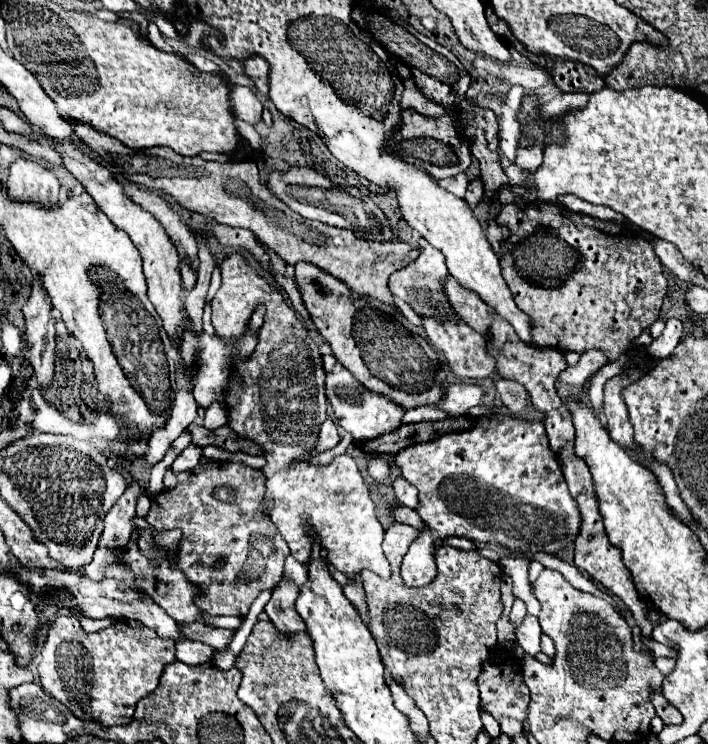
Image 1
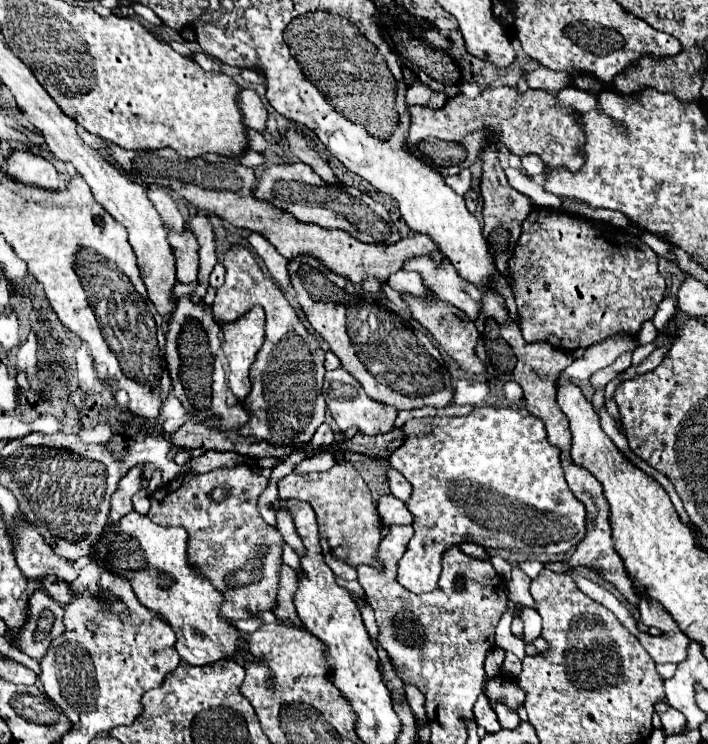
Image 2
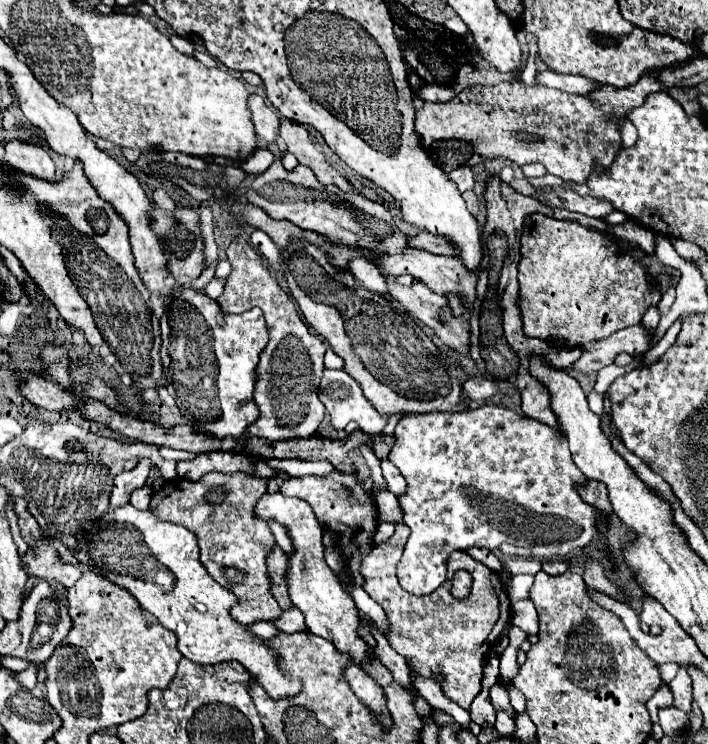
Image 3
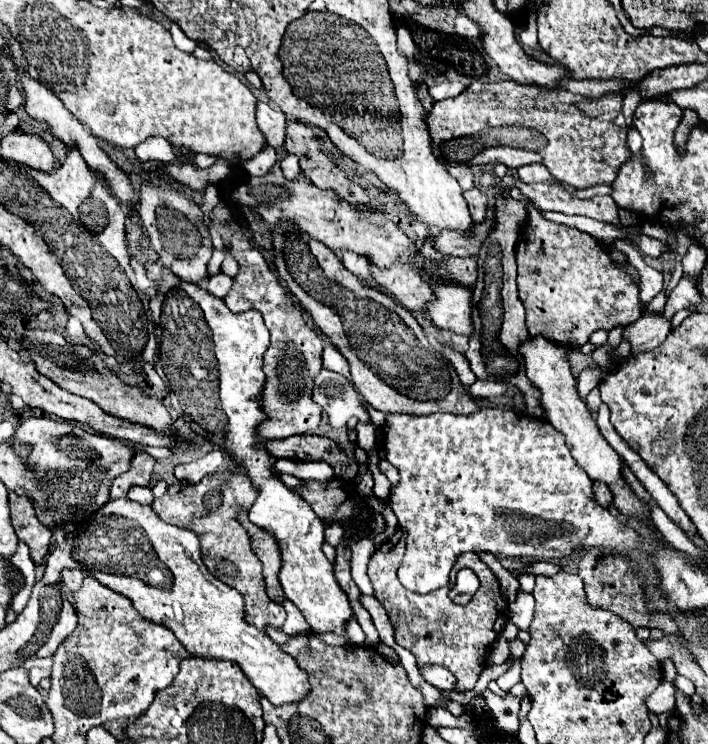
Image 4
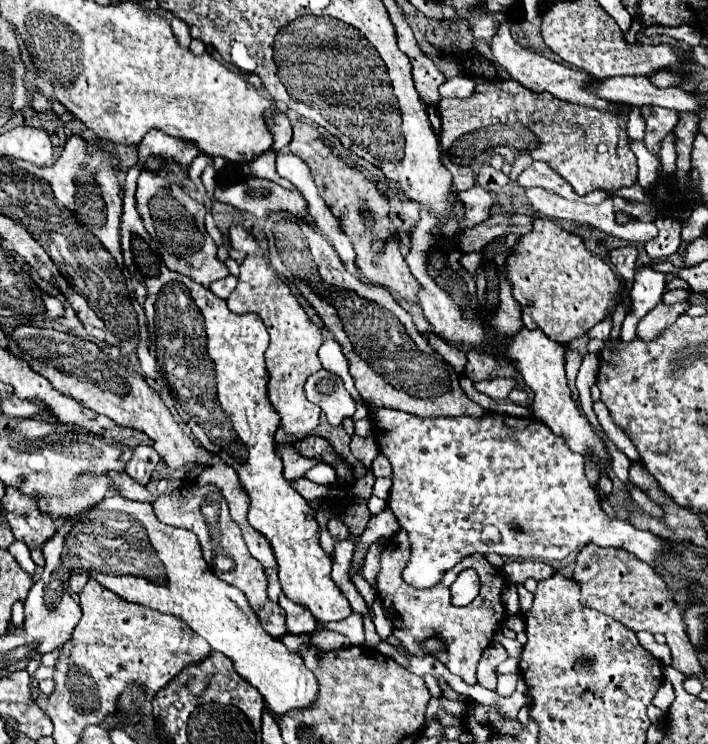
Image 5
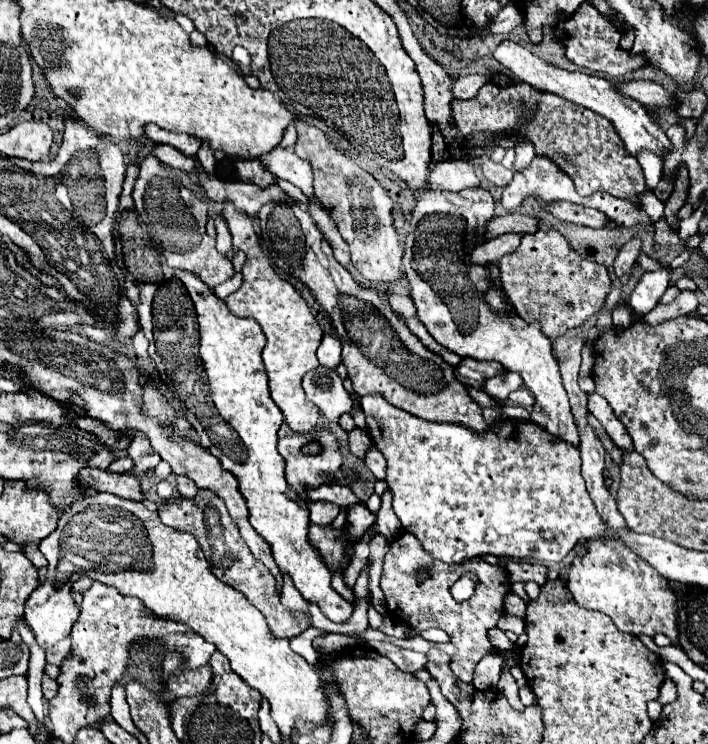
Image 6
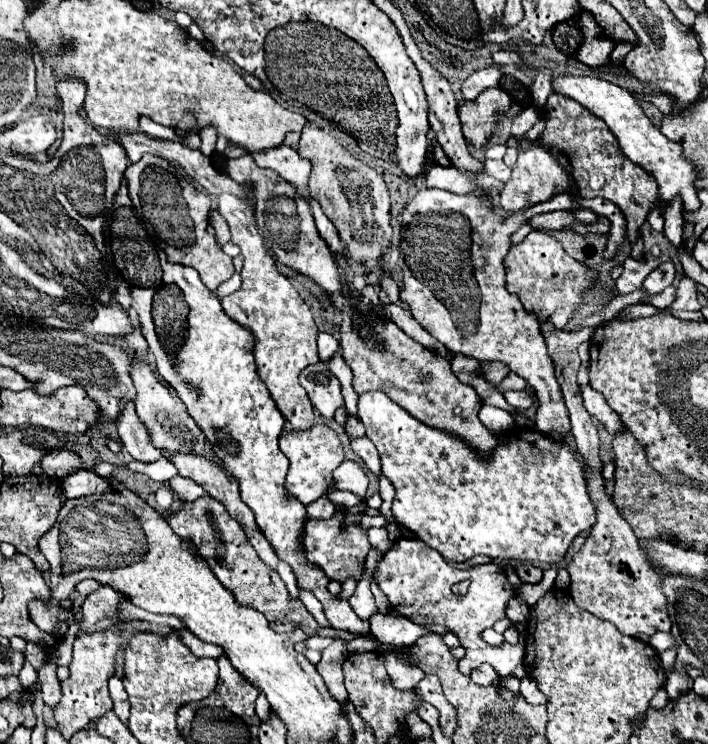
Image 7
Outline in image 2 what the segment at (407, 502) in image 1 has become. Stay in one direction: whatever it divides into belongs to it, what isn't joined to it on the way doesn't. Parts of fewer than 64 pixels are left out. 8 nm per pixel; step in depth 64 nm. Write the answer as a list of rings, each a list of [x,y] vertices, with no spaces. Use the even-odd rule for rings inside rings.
[[[392,466],[386,470],[386,476],[388,476],[390,492],[392,492],[396,498],[400,498],[402,502],[404,502],[404,500],[408,500],[408,498],[410,498],[410,492],[412,492],[412,488],[410,488],[408,480],[406,480],[398,470],[394,470]]]

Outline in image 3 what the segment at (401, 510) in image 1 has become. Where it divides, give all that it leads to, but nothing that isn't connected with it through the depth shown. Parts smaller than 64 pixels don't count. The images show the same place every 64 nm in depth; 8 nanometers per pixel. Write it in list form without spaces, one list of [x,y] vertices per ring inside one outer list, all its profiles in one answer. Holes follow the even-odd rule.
[[[378,492],[374,496],[374,502],[376,502],[376,508],[378,508],[378,520],[380,522],[394,522],[398,524],[402,520],[402,516],[398,516],[398,502],[396,502],[396,496],[392,492]]]

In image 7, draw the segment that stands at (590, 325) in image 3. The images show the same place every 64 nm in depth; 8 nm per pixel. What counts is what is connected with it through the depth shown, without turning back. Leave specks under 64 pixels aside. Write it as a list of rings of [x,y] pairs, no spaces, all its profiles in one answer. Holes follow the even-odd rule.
[[[530,232],[522,242],[514,244],[504,258],[504,266],[508,292],[518,294],[526,310],[534,312],[540,320],[552,320],[556,328],[566,326],[584,290],[594,284],[592,270],[568,256],[562,244],[544,232]]]

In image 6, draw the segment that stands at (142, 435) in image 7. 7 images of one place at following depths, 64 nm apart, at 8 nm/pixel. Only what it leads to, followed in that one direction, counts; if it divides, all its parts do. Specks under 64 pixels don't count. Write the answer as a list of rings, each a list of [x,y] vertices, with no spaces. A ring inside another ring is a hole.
[[[124,430],[124,434],[132,440],[130,446],[128,446],[128,456],[134,460],[134,468],[132,468],[132,474],[134,476],[142,476],[144,472],[152,470],[158,462],[160,462],[160,456],[158,452],[152,450],[150,442],[148,442],[148,436],[144,436],[144,432],[136,432],[136,430]]]

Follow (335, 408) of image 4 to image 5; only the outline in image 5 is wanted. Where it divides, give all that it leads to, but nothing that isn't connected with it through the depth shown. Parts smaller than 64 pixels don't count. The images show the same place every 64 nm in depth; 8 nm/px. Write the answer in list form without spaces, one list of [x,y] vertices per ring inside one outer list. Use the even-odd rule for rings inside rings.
[[[318,370],[312,376],[308,376],[304,384],[306,398],[322,408],[326,414],[328,422],[332,426],[342,424],[346,416],[352,416],[356,412],[354,400],[348,394],[348,390],[342,384],[342,378],[328,372],[328,370]]]

